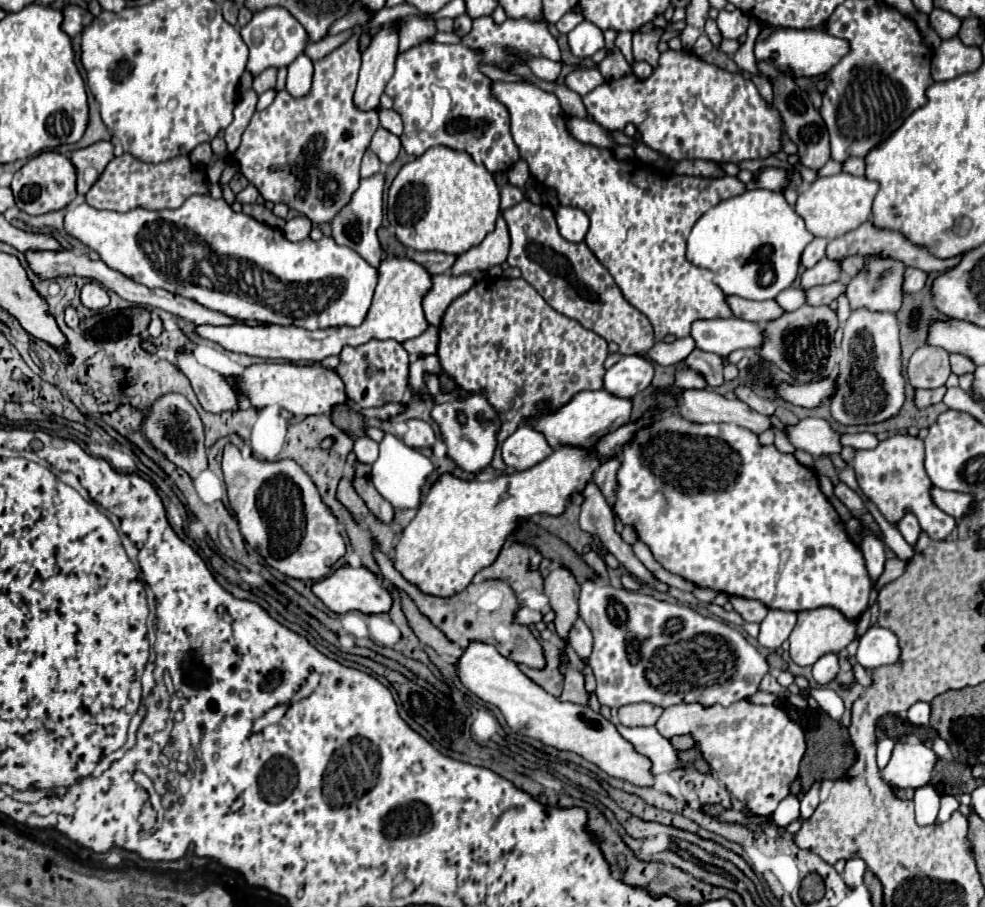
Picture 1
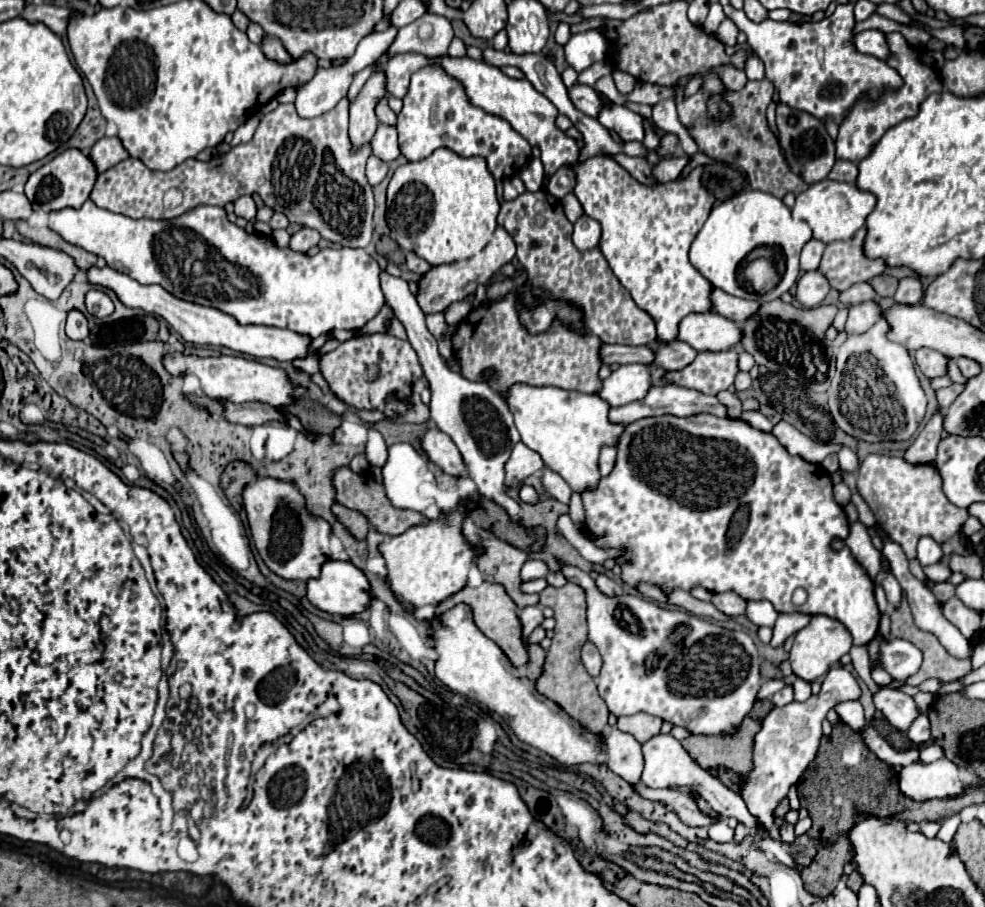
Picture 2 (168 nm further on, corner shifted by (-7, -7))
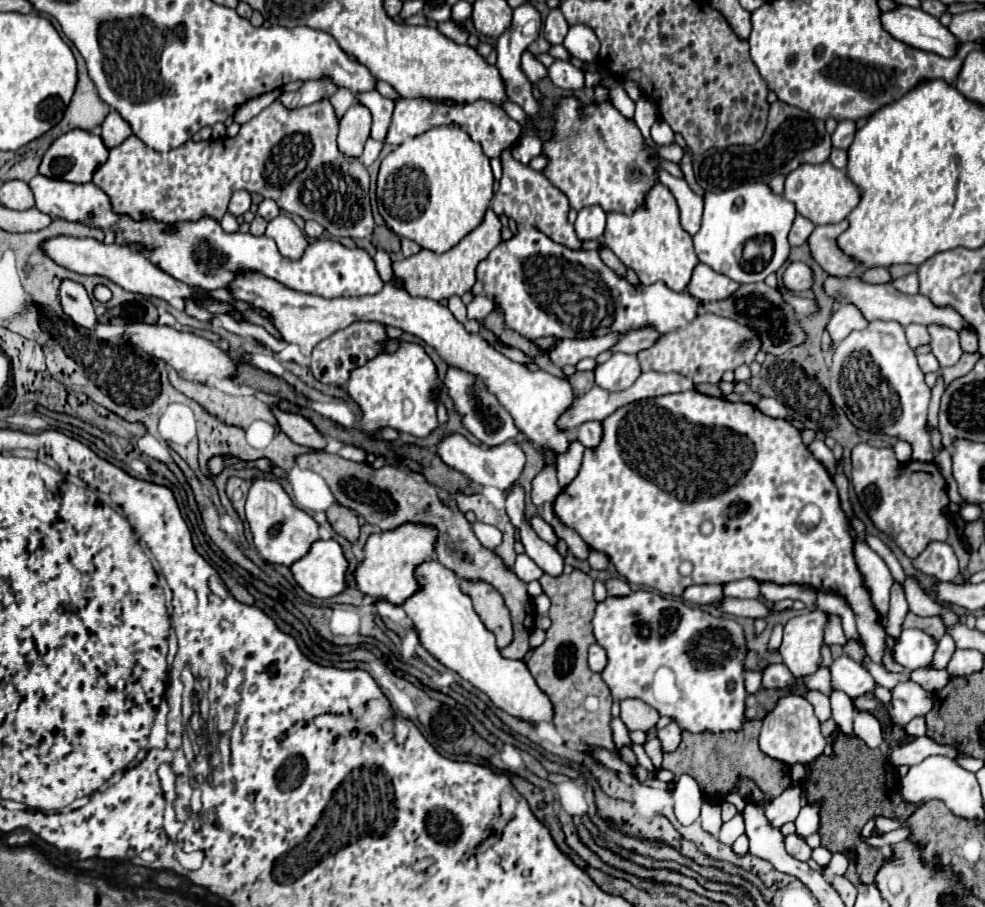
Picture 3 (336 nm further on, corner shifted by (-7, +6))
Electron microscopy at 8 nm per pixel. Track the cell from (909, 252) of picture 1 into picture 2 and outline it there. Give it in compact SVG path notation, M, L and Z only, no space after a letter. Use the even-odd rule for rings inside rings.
M865 228L857 230L849 240L829 242L825 246L819 272L829 280L831 288L843 292L857 282L867 282L885 270L883 260L869 260L863 254Z

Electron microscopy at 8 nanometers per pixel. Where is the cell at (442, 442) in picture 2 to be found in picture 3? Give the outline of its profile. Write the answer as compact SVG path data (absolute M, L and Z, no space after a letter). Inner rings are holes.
M451 433L445 435L439 445L437 445L437 455L453 469L461 471L463 475L467 475L473 483L477 485L493 485L501 491L511 489L511 485L519 479L523 467L525 467L525 453L523 449L519 449L519 445L515 441L507 441L503 445L497 445L493 449L485 449L481 445L473 445L471 441L467 441L461 433Z

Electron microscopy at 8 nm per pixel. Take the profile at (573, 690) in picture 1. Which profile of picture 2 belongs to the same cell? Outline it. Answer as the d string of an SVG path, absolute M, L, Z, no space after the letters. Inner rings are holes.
M567 582L563 588L547 586L539 594L539 602L543 606L553 608L557 624L555 624L555 636L551 640L551 648L545 654L545 664L543 664L541 676L535 680L535 688L537 688L539 694L543 694L543 696L551 698L553 702L557 702L587 732L599 736L603 732L603 728L607 726L609 710L607 710L607 704L603 702L603 698L599 698L597 684L593 682L593 678L583 668L581 656L579 656L583 644L587 642L585 590L581 586L577 586L577 584L571 584L571 582Z

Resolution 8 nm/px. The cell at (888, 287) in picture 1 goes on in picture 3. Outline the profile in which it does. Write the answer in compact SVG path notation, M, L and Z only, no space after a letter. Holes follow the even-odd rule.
M843 303L835 311L833 319L829 321L829 333L835 343L843 341L851 331L865 329L865 327L867 327L867 319L861 317L861 313L859 313L859 309L855 309L855 305L847 305L847 303Z

